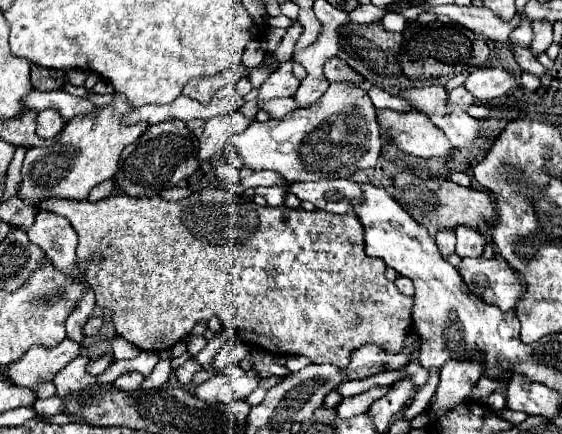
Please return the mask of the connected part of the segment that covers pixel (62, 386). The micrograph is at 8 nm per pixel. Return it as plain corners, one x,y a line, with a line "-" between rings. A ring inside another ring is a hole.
77,356
73,362
69,362
69,364
63,368
65,378
63,378
61,374
55,376
53,384
57,386
57,396
67,396
67,394
71,394
71,392
79,392
79,390
83,390
85,386
97,384
97,382
105,384
103,380
97,380
97,378
93,378
93,376
89,376
89,374
85,372
85,366
87,366
87,364
89,364
89,358
87,358
87,356

